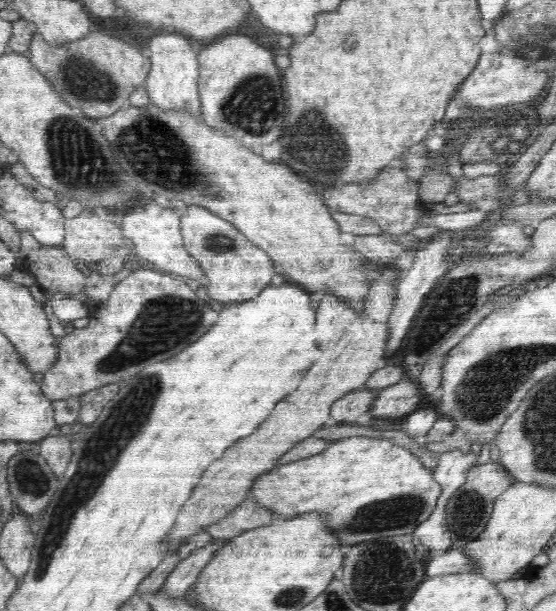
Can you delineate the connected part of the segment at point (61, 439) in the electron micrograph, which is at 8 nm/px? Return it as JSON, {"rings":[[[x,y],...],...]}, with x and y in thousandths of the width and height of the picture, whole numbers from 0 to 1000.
{"rings":[[[101,705],[72,723],[72,746],[88,761],[88,766],[92,766],[95,776],[104,784],[113,782],[119,766],[129,751],[128,722],[122,722],[122,718]]]}

